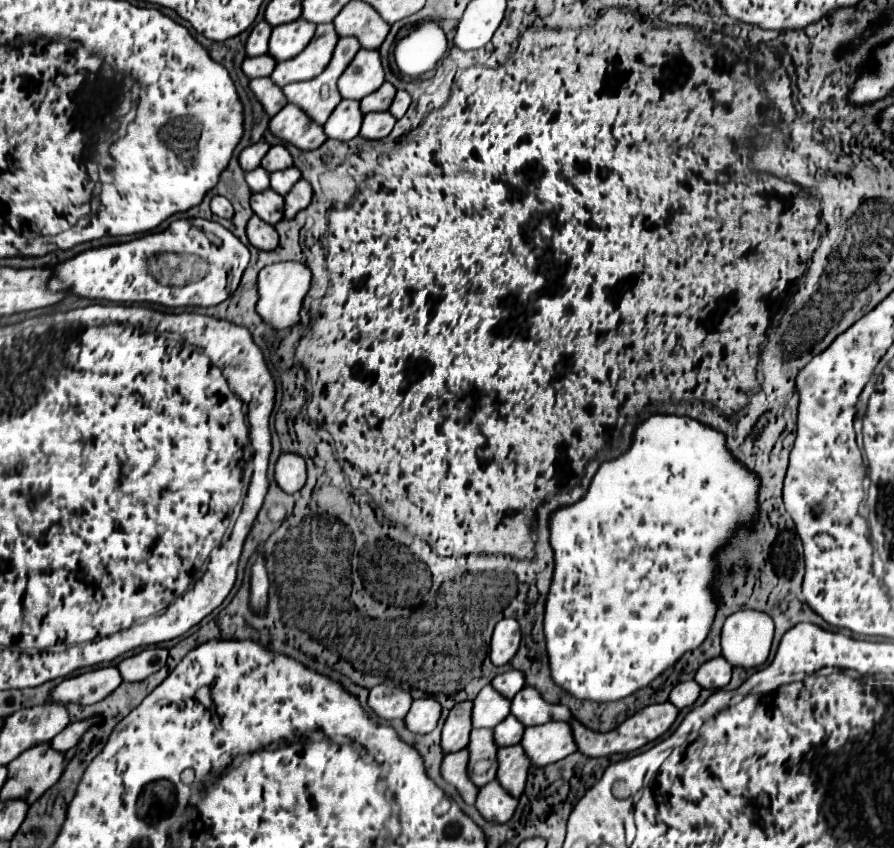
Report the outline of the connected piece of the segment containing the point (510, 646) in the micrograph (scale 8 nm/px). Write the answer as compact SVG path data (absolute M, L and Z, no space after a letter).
M514 618L500 620L494 628L492 644L490 644L492 664L496 664L496 666L508 664L520 646L520 638L522 638L522 632Z

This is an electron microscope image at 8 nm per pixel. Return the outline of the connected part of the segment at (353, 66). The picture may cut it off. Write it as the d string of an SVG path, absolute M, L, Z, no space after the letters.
M360 48L360 52L350 62L348 70L338 80L342 98L362 100L364 96L376 92L384 82L384 68L378 50Z

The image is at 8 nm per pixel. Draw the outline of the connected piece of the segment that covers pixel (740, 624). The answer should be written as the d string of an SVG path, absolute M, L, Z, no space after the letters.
M738 610L726 618L722 628L722 656L732 666L760 666L772 646L774 622L758 610Z

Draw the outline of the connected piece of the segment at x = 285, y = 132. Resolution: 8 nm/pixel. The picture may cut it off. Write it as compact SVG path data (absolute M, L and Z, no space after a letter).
M286 104L272 120L270 130L274 136L292 142L300 150L316 150L326 142L324 126L316 124L300 106Z

